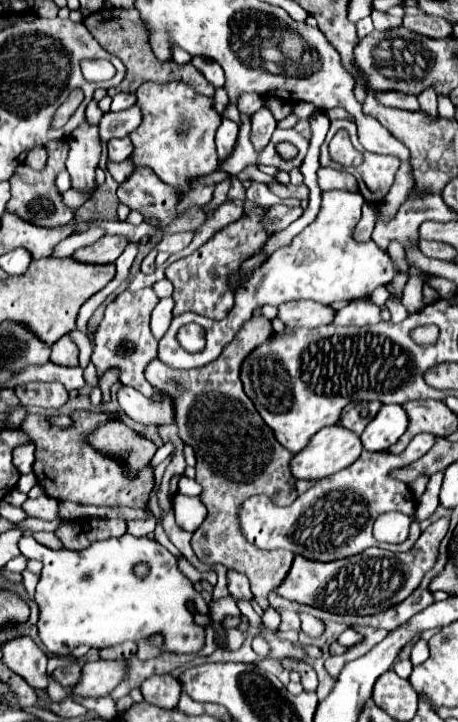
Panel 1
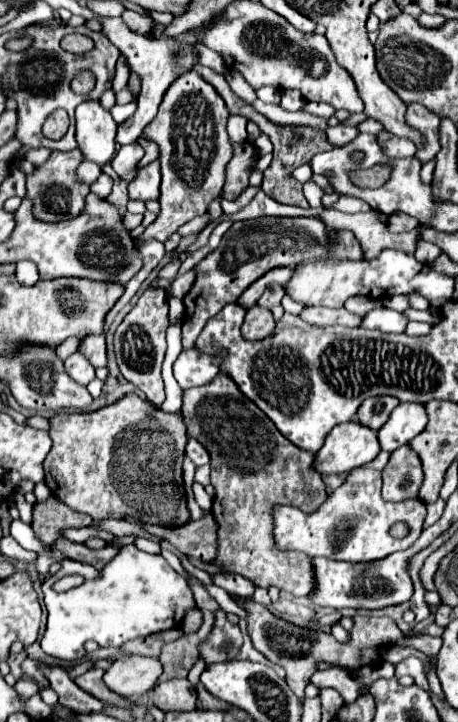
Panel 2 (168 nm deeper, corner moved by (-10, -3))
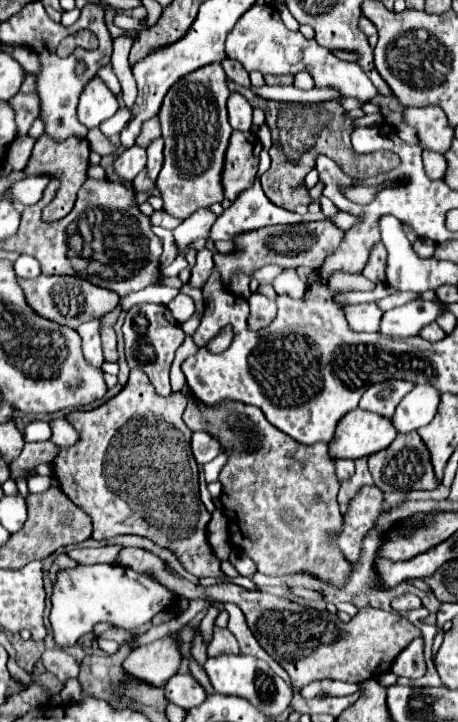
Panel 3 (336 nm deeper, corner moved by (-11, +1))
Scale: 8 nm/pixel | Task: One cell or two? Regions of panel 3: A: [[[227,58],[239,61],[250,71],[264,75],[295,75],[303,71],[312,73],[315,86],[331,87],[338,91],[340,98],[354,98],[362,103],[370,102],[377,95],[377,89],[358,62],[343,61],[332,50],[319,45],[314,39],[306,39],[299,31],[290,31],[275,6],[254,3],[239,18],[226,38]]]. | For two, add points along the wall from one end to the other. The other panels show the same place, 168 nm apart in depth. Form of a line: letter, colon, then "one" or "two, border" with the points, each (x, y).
A: one

